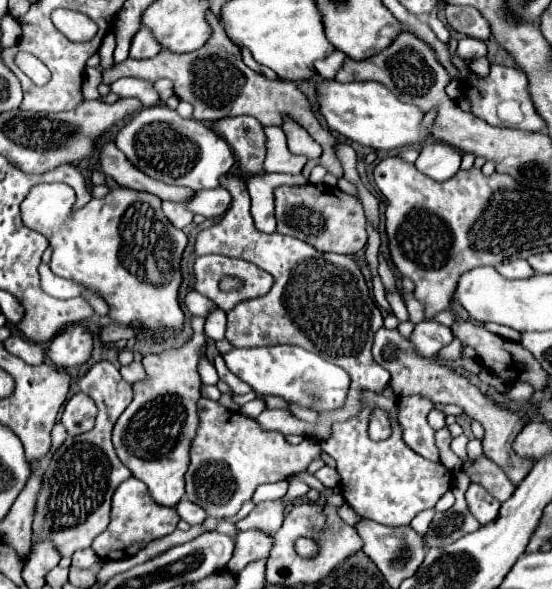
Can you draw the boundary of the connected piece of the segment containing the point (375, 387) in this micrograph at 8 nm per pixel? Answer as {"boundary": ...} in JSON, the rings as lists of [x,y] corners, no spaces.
{"boundary":[[[228,173],[220,177],[220,185],[232,193],[232,207],[216,225],[204,229],[196,237],[196,255],[220,253],[226,257],[246,259],[274,277],[272,291],[264,297],[248,299],[236,305],[228,313],[226,339],[234,347],[264,347],[290,343],[308,351],[320,353],[326,361],[332,361],[350,375],[348,401],[344,409],[332,413],[320,413],[320,423],[298,421],[288,411],[264,409],[256,421],[268,431],[280,431],[282,435],[310,435],[316,441],[324,441],[330,435],[330,427],[336,421],[348,421],[362,408],[362,400],[356,396],[364,391],[382,393],[390,381],[390,373],[380,367],[370,353],[370,339],[382,327],[382,313],[378,305],[372,305],[366,281],[358,265],[348,255],[322,253],[304,241],[280,233],[264,235],[256,231],[250,215],[250,195],[246,179],[240,173]]]}

